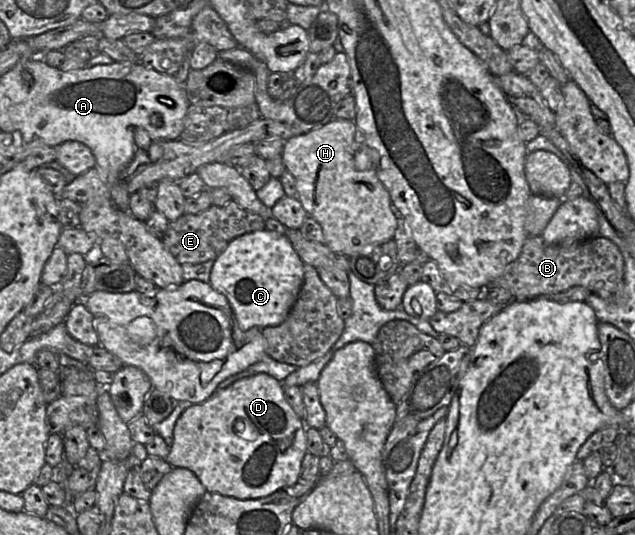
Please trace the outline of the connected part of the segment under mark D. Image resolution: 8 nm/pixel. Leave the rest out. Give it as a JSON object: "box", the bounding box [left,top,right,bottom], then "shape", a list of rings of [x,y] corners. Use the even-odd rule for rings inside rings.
{"box":[165,373,307,500],"shape":[[[258,373],[237,380],[225,389],[216,390],[206,401],[192,404],[183,411],[175,423],[173,443],[165,460],[172,467],[181,467],[191,470],[208,492],[214,492],[241,500],[263,498],[284,487],[291,487],[299,481],[302,460],[307,453],[306,428],[307,426],[305,425],[304,420],[298,417],[287,402],[284,395],[283,383],[267,373]]]}

